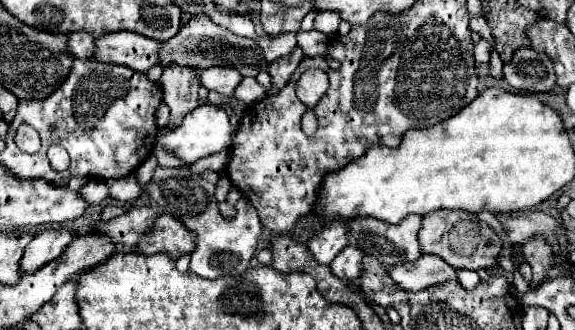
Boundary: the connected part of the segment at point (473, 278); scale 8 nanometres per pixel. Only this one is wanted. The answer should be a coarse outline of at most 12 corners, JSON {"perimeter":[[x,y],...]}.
{"perimeter":[[468,269],[458,271],[458,281],[466,289],[480,285],[480,277],[476,271]]}

